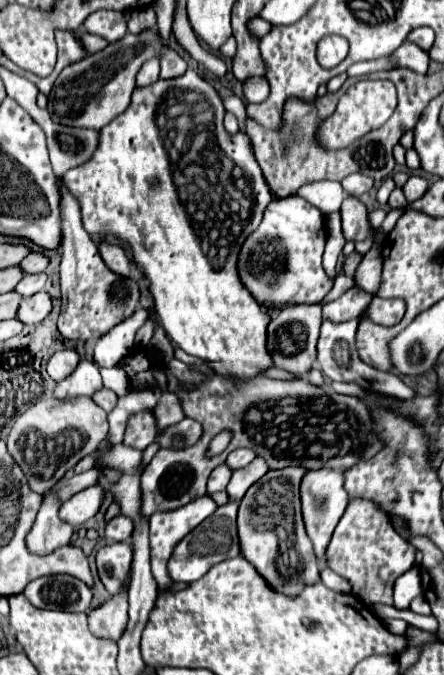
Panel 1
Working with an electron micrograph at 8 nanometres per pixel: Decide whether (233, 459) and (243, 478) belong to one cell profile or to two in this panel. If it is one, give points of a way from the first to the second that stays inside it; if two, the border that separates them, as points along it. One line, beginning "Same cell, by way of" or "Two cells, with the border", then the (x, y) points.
Two cells, with the border (233, 470), (241, 469), (242, 467), (247, 467), (257, 456)

